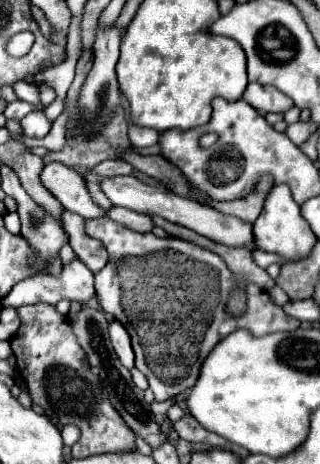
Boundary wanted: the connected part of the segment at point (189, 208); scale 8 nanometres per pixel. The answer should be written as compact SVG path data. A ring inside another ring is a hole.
M128 175L128 177L106 177L106 179L100 179L98 185L100 185L102 193L114 205L120 205L120 207L126 207L126 209L144 213L144 215L158 215L158 217L162 217L162 219L166 219L170 223L188 227L188 229L196 231L198 235L204 235L204 237L208 237L208 239L212 239L216 243L224 243L224 245L230 245L230 247L246 245L246 247L254 249L252 247L252 225L250 223L244 223L244 221L240 221L236 217L222 215L222 213L214 211L208 205L200 205L198 201L180 197L180 195L176 195L172 191L166 191L166 187L148 185L148 183L140 181L134 175Z

